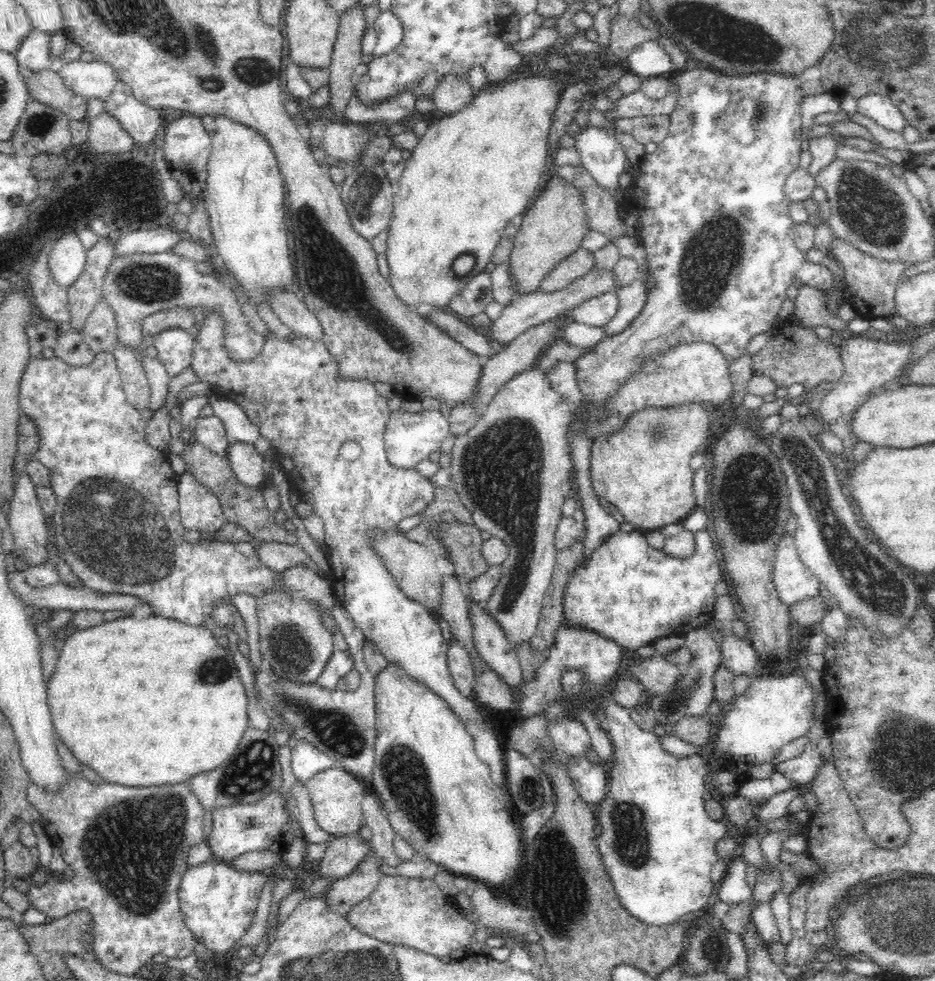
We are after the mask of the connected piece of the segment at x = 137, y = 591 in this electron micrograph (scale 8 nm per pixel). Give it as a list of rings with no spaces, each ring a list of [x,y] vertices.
[[[100,352],[100,354],[96,354],[96,360],[90,366],[80,367],[69,366],[66,362],[58,360],[57,357],[44,358],[38,353],[33,353],[25,366],[20,380],[19,408],[22,415],[34,420],[40,432],[40,444],[38,444],[38,450],[36,450],[34,458],[48,467],[49,481],[51,482],[54,495],[56,495],[57,505],[54,514],[51,516],[52,526],[54,526],[54,540],[56,540],[55,552],[67,565],[70,565],[72,573],[79,579],[82,579],[83,586],[106,594],[116,593],[138,596],[144,599],[144,604],[151,607],[152,614],[164,615],[164,618],[178,619],[178,621],[192,626],[206,627],[206,629],[211,630],[211,634],[215,638],[232,636],[233,628],[233,624],[217,626],[216,622],[213,622],[211,612],[216,603],[230,601],[231,596],[242,593],[260,597],[262,594],[275,590],[276,586],[281,586],[281,572],[270,570],[270,568],[262,564],[256,549],[250,543],[230,544],[216,540],[201,540],[198,543],[190,544],[184,540],[184,533],[187,529],[182,525],[179,513],[179,494],[177,481],[175,480],[177,475],[172,470],[167,455],[162,453],[160,449],[146,444],[143,437],[146,426],[153,418],[155,412],[150,407],[136,409],[136,407],[127,402],[113,352]]]

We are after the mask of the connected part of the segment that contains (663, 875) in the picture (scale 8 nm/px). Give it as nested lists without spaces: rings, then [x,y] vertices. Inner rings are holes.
[[[600,694],[600,697],[614,754],[614,764],[607,774],[610,780],[607,780],[606,796],[595,807],[600,855],[620,905],[633,918],[650,925],[682,923],[682,916],[688,912],[699,914],[708,903],[713,887],[711,872],[719,860],[716,844],[728,835],[728,822],[708,817],[702,798],[708,776],[722,768],[718,768],[714,758],[704,758],[700,753],[678,758],[675,753],[662,749],[660,737],[634,722],[627,708],[616,704],[609,694]]]

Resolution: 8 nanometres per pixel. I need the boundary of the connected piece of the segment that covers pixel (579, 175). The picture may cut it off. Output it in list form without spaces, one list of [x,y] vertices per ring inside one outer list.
[[[564,165],[556,166],[554,172],[563,182],[579,190],[590,229],[608,236],[609,242],[613,242],[618,235],[627,235],[625,221],[618,216],[620,204],[614,200],[611,192],[597,185],[588,171],[576,172],[574,167],[566,168]]]

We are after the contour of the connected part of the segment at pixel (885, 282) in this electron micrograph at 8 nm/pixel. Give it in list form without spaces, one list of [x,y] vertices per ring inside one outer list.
[[[832,238],[828,248],[828,254],[844,267],[844,297],[851,303],[855,312],[868,320],[880,317],[892,318],[896,313],[895,286],[901,281],[904,270],[910,264],[906,261],[888,261],[862,253],[854,245],[838,238]]]

